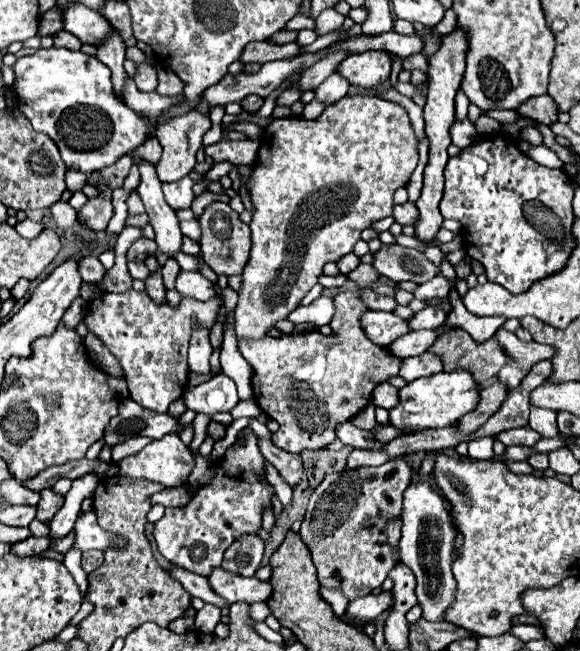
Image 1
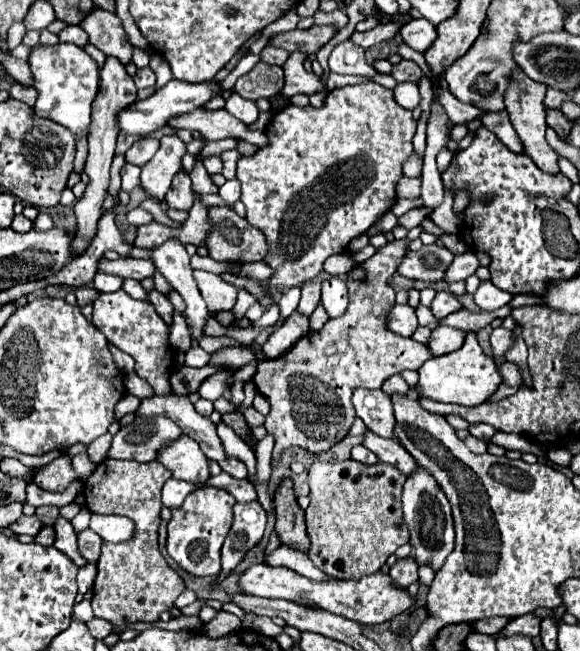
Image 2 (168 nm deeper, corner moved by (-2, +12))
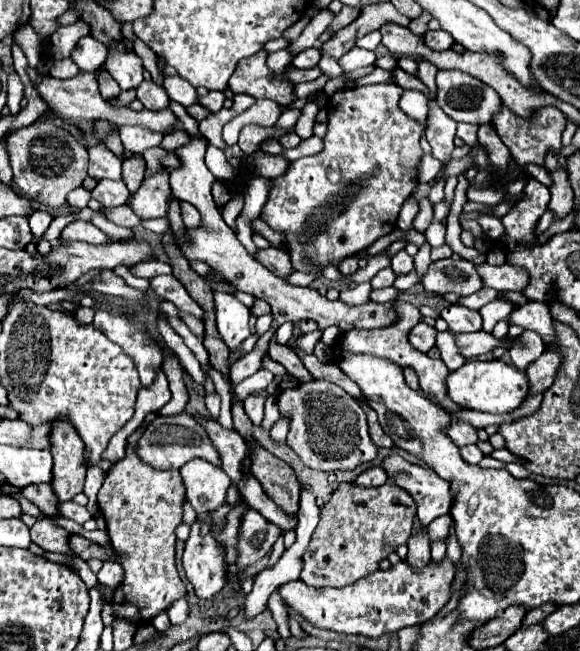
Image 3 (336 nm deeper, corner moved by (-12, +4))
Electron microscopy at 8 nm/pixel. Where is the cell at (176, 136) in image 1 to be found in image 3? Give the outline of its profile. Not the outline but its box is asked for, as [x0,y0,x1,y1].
[130,170,168,218]

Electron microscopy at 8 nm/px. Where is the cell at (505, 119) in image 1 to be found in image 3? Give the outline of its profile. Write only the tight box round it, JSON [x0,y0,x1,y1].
[424,30,454,50]

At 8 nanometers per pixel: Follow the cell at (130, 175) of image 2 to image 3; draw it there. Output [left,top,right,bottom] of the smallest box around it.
[88,146,120,180]

